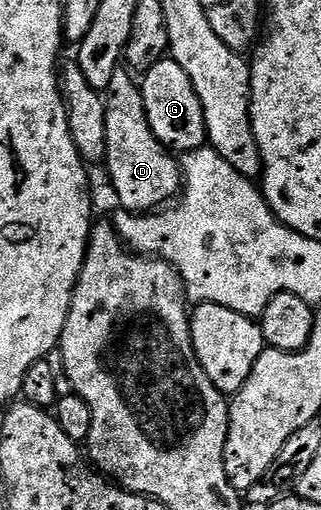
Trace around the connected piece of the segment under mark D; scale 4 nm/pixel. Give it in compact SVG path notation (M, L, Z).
M124 66L112 73L108 89L104 93L105 98L105 141L108 173L112 179L112 185L120 201L119 206L130 213L146 213L163 206L168 199L173 200L181 190L182 173L181 164L175 154L169 148L163 146L159 139L152 133L148 124L147 110L144 109L144 101L141 86L131 70Z

